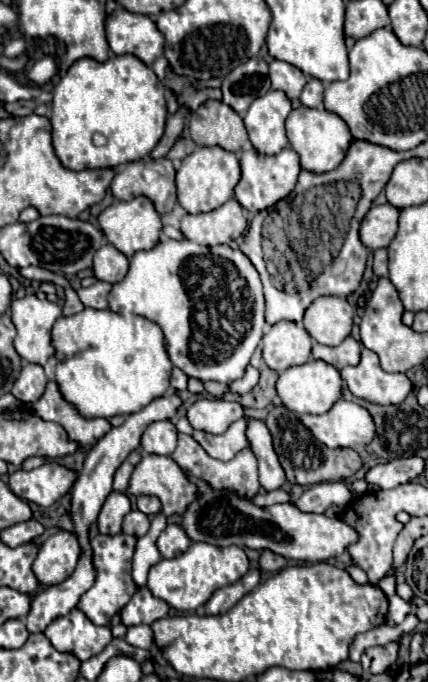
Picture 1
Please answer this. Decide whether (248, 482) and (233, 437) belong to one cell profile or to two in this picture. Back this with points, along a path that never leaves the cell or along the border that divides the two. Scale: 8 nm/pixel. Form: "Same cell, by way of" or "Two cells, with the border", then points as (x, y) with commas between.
Two cells, with the border (192, 436), (216, 460), (232, 460), (240, 450), (249, 447)

